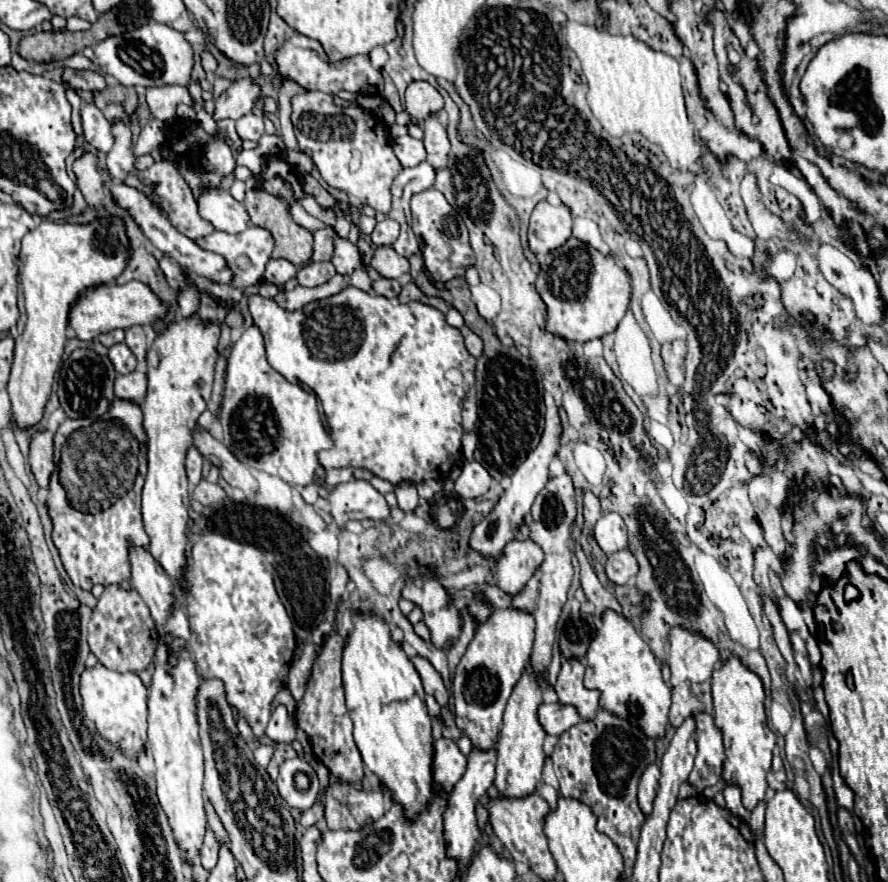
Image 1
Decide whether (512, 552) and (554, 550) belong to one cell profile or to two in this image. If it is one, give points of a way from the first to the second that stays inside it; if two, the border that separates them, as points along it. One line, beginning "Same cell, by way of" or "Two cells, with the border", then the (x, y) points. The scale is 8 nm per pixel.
Two cells, with the border (514, 597), (520, 593), (520, 590), (531, 579), (532, 574), (535, 574), (535, 571), (543, 563), (543, 549), (529, 538)

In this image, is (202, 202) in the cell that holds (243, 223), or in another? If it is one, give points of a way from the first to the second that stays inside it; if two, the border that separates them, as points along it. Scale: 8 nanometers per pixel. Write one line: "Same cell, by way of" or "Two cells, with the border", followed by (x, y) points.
Same cell, by way of (224, 210)

